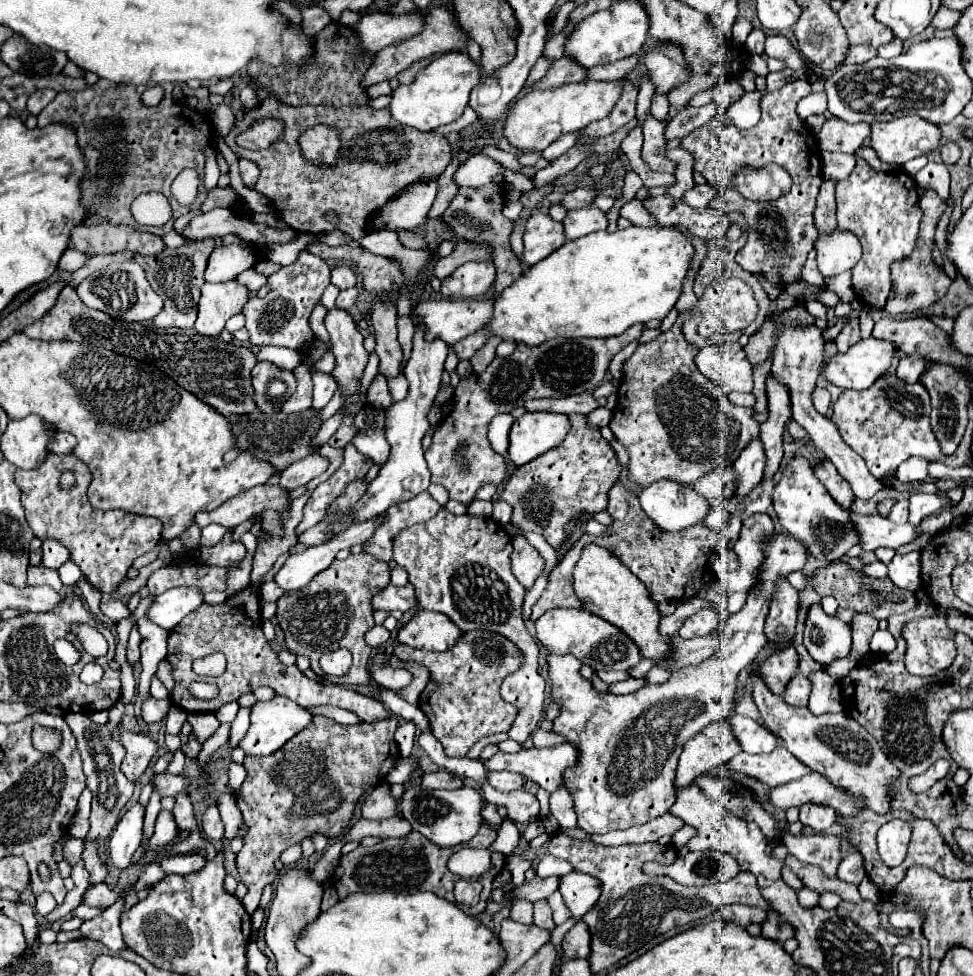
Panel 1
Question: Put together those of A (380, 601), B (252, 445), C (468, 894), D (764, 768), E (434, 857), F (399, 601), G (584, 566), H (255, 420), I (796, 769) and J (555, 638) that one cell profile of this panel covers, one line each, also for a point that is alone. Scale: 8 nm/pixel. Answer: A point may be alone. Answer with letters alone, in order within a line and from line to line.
A F
B H
C
D I
E
G
J

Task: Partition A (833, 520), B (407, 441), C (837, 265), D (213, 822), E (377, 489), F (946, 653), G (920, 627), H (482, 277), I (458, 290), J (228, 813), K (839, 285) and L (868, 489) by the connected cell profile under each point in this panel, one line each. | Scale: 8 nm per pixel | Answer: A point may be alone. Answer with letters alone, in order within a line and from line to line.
A
B E
C
D
F G
H I
J
K
L

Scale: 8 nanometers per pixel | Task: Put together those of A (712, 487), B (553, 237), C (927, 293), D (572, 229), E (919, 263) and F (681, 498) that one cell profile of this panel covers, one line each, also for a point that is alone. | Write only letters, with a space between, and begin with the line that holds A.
A
B
C E
D
F

